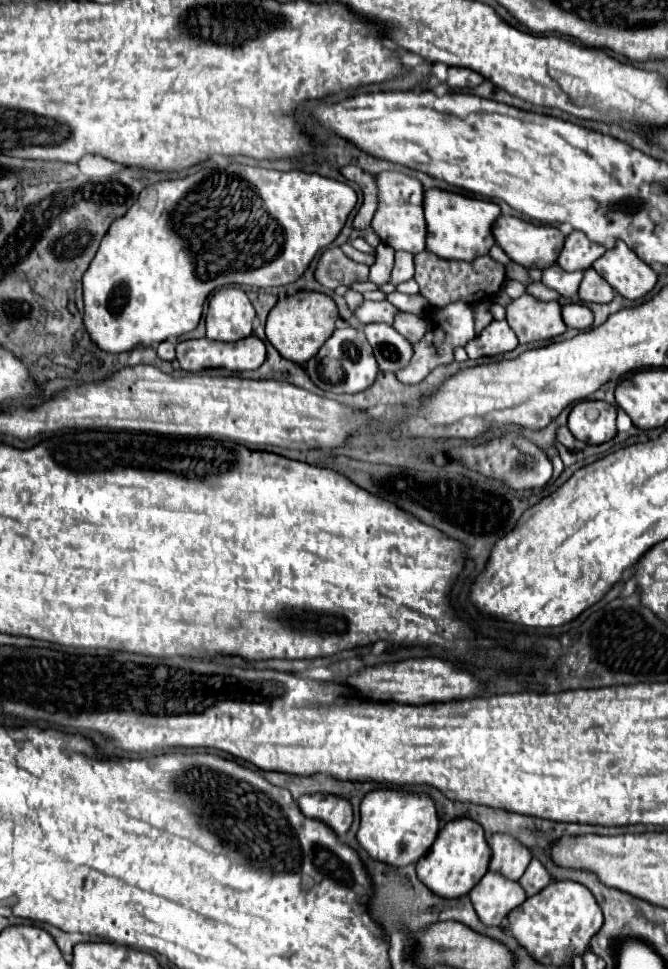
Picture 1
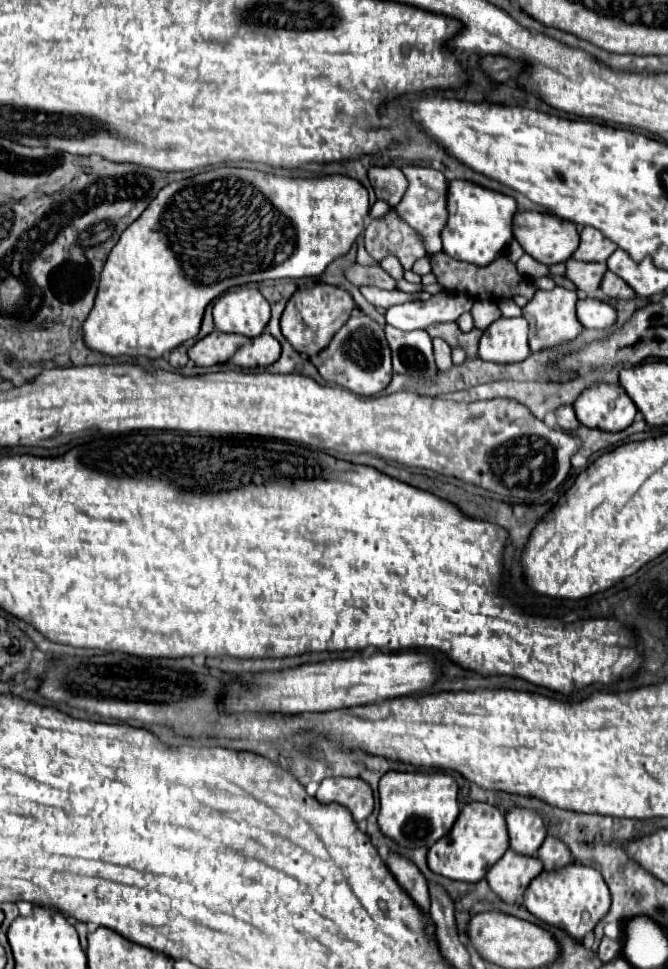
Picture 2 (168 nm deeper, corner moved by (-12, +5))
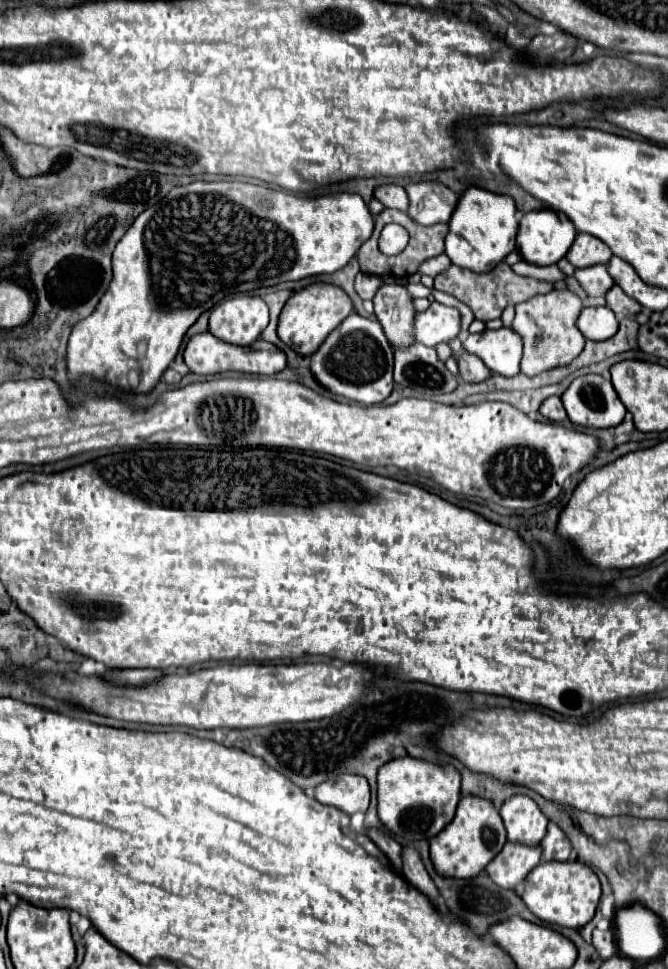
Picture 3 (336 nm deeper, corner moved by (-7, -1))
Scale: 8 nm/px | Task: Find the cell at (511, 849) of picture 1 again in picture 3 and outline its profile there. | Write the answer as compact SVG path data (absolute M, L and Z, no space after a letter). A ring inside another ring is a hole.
M511 795L503 803L499 813L503 817L509 841L535 845L547 833L547 823L549 823L547 817L541 813L537 803L527 795Z

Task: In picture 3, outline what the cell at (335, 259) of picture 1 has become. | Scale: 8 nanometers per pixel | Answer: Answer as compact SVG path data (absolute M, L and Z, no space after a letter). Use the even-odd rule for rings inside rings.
M381 285L377 295L373 297L375 305L375 317L383 325L383 331L391 345L405 347L413 345L413 317L415 307L413 307L413 297L409 291L401 285Z

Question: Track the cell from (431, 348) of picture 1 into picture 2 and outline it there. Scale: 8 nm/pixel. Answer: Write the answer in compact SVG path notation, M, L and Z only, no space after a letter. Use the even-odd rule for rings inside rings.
M474 301L474 307L470 313L474 317L476 329L486 329L488 325L492 325L502 315L494 301Z

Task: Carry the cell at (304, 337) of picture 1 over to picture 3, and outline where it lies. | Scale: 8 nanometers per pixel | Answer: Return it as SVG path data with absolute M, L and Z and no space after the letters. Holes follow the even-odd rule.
M313 283L309 287L305 287L303 291L297 291L289 297L289 301L285 303L281 317L279 317L279 339L283 343L287 343L293 351L297 351L299 355L311 355L313 351L319 349L321 341L325 341L325 337L353 311L353 303L349 299L349 295L329 283Z

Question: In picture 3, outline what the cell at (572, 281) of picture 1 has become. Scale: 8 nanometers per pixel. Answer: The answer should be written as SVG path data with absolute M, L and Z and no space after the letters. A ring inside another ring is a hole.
M593 265L593 267L585 267L585 269L577 269L575 277L581 283L581 287L587 291L587 295L591 295L591 297L605 295L613 287L613 279L607 273L605 265Z

